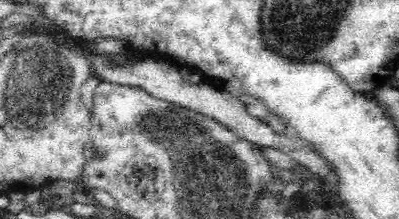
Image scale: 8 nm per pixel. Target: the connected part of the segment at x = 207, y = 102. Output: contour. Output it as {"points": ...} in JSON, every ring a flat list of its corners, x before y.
{"points":[[77,52,89,59,91,65,93,65,94,75,99,78,100,81,109,81,123,86,137,86,142,88,152,96,153,98,171,104,178,105,179,107,186,108,195,114,206,116,213,121,218,122,221,126,229,129,235,133,235,136,239,136,239,139,245,140,251,144,259,145,262,148,274,148,289,155,297,164,301,165,301,168,306,171,326,179,330,174,331,167,325,163,323,157,319,157,311,145,305,143,305,141,299,139,297,134,288,131,284,134,279,134,265,123,261,122,257,117,250,115,245,108,245,105,234,96,227,94,213,85,202,81,201,83,189,84,181,76,180,71,176,65,169,64,169,62,163,60,150,60,143,59,138,62,119,62,117,66,110,66,106,62,105,55,87,54,87,52]]}

